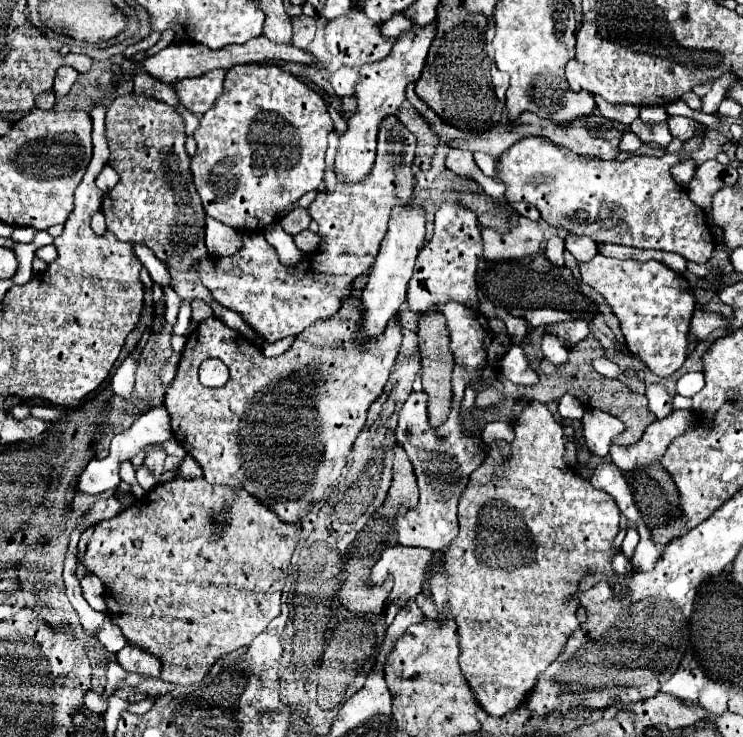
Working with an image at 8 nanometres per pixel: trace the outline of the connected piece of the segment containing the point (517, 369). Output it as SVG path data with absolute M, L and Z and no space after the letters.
M512 342L506 350L506 354L500 358L498 370L506 380L514 382L516 386L526 386L526 384L536 384L538 382L536 370L530 366L522 346L516 344L516 342Z

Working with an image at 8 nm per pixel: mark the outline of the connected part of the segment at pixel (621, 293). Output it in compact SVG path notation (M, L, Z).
M596 254L588 262L578 262L578 266L580 266L582 282L592 286L596 292L600 292L612 306L612 312L618 316L628 350L634 356L638 356L656 376L664 378L674 374L688 358L688 326L696 304L692 286L688 284L684 274L676 274L674 270L666 268L660 262L642 264L638 260L616 260L616 258L606 258L602 254Z

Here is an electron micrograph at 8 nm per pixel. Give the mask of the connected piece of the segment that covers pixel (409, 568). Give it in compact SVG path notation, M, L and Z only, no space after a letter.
M406 546L386 548L378 558L376 566L372 568L370 582L382 584L384 578L392 574L394 588L388 596L388 602L406 606L406 602L410 598L416 598L416 594L422 590L426 570L432 566L432 562L434 554L424 548L406 548Z

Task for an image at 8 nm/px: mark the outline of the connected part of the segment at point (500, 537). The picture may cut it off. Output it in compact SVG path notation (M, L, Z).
M530 402L520 416L512 422L514 428L514 440L510 442L510 456L504 460L502 458L502 448L500 446L492 446L490 454L486 456L486 460L480 464L480 468L476 472L470 474L470 482L466 486L466 490L460 496L460 504L458 504L458 522L460 522L460 534L458 538L452 542L452 546L448 550L444 550L442 556L442 566L438 566L434 570L434 576L430 578L432 584L432 598L438 606L438 612L442 618L444 616L444 606L448 606L450 614L454 616L456 624L458 624L458 632L460 632L460 668L464 678L468 680L478 702L486 708L488 714L492 716L502 716L508 710L516 708L526 694L536 686L536 678L540 672L544 672L564 650L568 638L572 636L572 632L576 632L580 628L578 622L578 608L580 608L580 600L578 600L578 590L580 590L580 582L590 576L590 574L606 574L606 576L618 576L612 568L612 558L614 554L620 552L620 548L612 548L612 542L618 534L618 522L620 522L620 512L618 506L614 502L614 498L602 490L592 488L592 484L588 480L584 480L580 474L576 472L568 472L568 466L564 464L564 434L562 434L562 426L554 420L554 416L550 414L550 410L546 408L546 404L542 402Z

